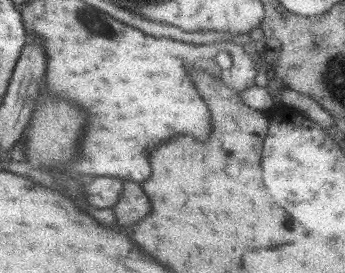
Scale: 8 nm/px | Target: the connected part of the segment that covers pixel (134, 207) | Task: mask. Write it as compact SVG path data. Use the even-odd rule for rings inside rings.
M126 181L122 185L121 194L114 207L112 207L112 211L114 211L116 221L120 225L132 225L140 217L144 217L150 211L150 207L148 207L146 195L140 191L140 185L132 183L132 181Z

